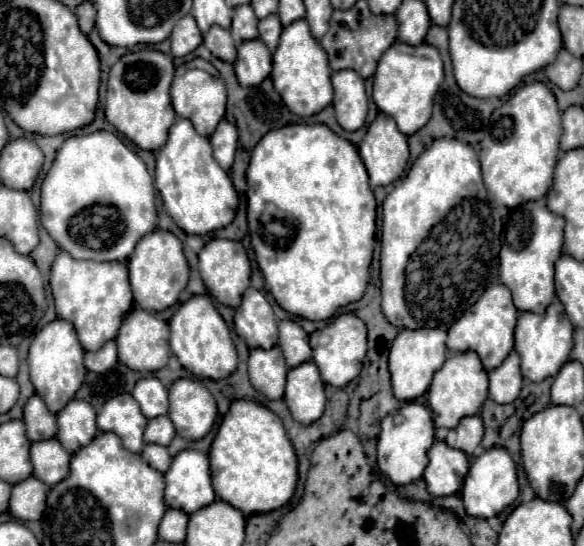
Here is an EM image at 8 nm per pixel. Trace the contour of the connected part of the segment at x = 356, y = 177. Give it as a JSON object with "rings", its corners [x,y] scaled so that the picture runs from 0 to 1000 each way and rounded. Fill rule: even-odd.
{"rings":[[[495,227],[457,242],[443,256],[430,282],[421,326],[423,403],[430,447],[433,454],[454,454],[454,462],[467,462],[467,469],[454,469],[454,476],[447,476],[447,469],[437,473],[454,509],[454,520],[471,542],[474,557],[495,575],[526,586],[560,586],[598,553],[618,549],[632,520],[632,487],[642,451],[646,374],[632,344],[632,322],[625,315],[625,300],[618,300],[611,267],[570,245],[557,227]],[[467,377],[491,388],[509,407],[509,432],[498,447],[485,454],[471,454],[450,443],[443,429],[443,418],[457,408],[447,399]]]}

